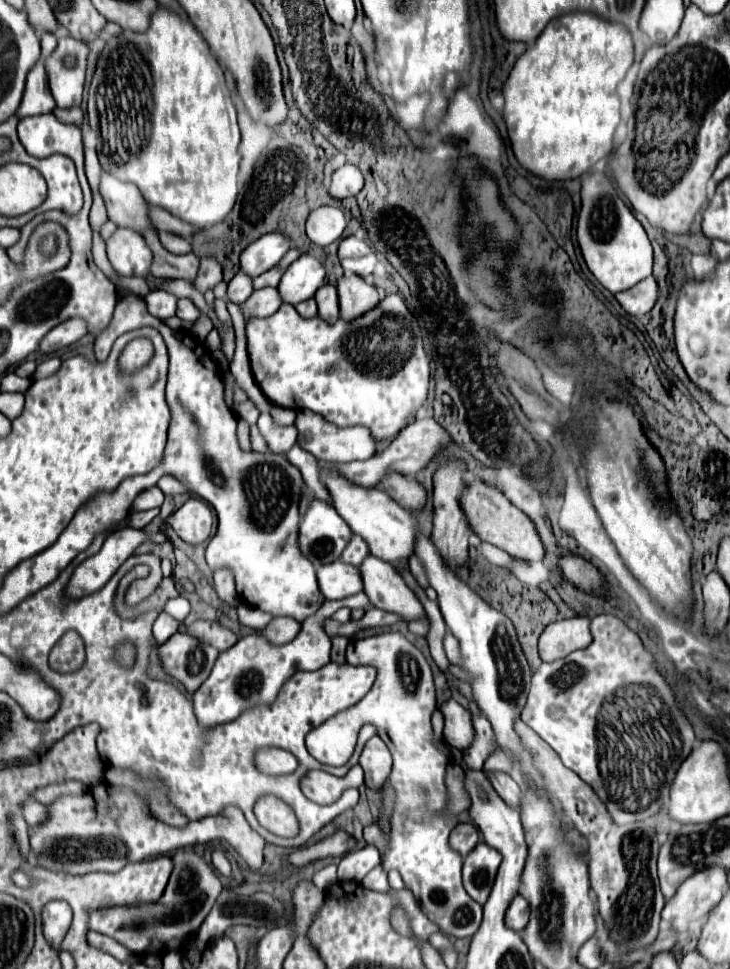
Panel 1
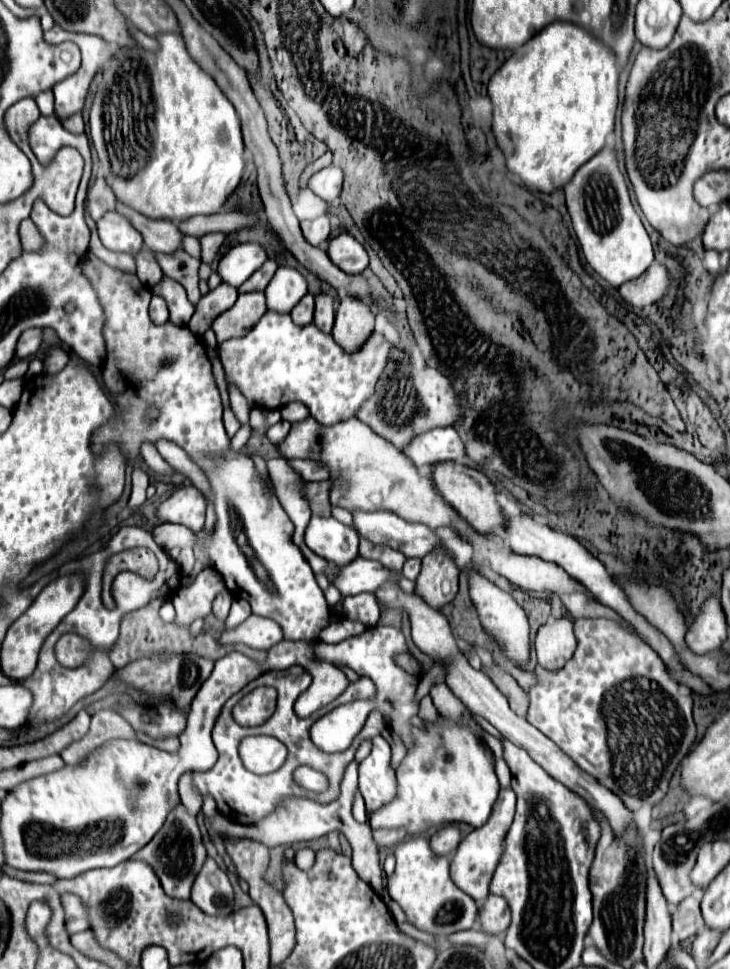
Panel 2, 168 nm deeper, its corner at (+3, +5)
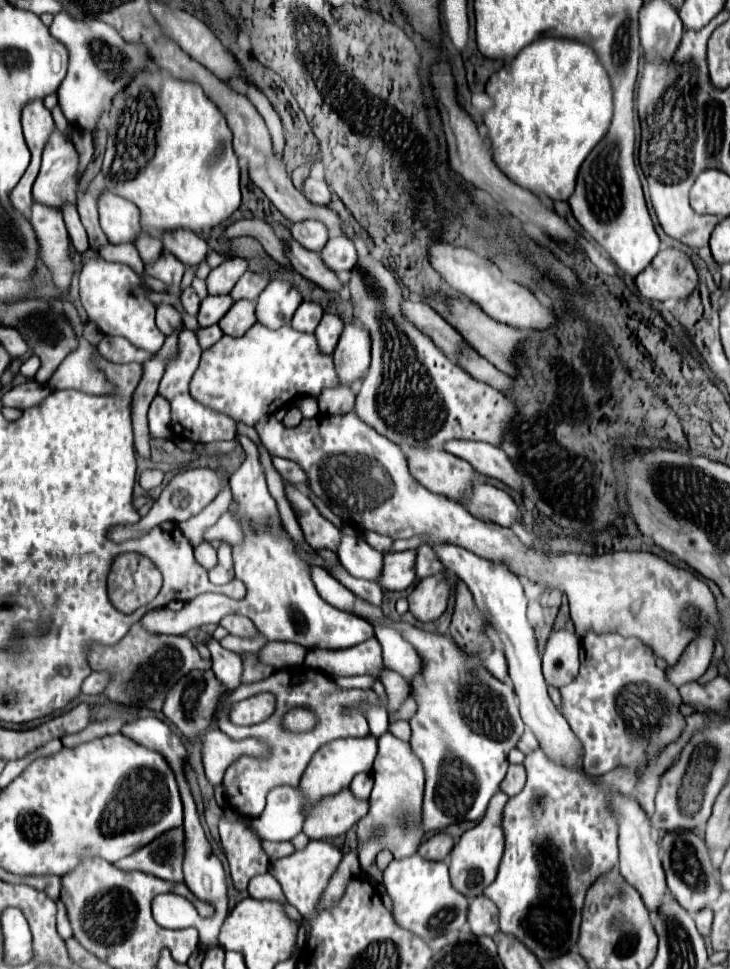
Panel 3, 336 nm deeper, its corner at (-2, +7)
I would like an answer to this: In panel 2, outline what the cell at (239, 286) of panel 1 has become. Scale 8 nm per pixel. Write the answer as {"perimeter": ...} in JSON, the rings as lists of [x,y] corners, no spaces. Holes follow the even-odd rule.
{"perimeter":[[[225,282],[219,284],[215,290],[211,290],[207,296],[203,296],[199,300],[195,314],[189,322],[189,330],[197,336],[203,336],[203,332],[211,326],[211,322],[235,304],[237,296],[239,296],[239,292],[235,286],[225,284]]]}

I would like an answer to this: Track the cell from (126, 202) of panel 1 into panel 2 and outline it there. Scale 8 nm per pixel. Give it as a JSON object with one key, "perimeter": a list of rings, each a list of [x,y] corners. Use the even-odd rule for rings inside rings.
{"perimeter":[[[117,202],[117,212],[121,212],[129,222],[133,224],[135,230],[141,232],[145,246],[153,252],[175,252],[181,248],[181,232],[171,220],[153,220],[131,206],[125,206],[123,202]]]}

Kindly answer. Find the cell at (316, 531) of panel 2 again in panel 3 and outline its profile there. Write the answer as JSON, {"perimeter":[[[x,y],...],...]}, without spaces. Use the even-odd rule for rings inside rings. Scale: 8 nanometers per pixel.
{"perimeter":[[[342,536],[342,544],[338,548],[338,560],[356,578],[378,582],[378,576],[382,576],[384,554],[368,546],[368,542],[362,536],[358,538]]]}

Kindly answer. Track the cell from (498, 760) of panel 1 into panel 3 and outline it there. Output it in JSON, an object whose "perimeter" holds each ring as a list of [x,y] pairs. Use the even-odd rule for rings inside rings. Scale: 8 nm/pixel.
{"perimeter":[[[510,764],[508,774],[502,780],[502,784],[500,784],[500,790],[504,794],[508,794],[508,796],[516,796],[524,788],[524,782],[526,782],[526,770],[524,770],[524,766]]]}

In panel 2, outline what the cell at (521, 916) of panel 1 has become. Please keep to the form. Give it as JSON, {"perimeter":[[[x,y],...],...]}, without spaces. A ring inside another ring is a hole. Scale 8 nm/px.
{"perimeter":[[[489,894],[483,908],[479,910],[481,930],[487,934],[501,934],[509,928],[509,906],[501,896]]]}

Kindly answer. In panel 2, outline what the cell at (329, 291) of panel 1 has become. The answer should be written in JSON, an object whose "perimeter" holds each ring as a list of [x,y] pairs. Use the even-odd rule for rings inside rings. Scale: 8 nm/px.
{"perimeter":[[[317,294],[315,296],[315,326],[323,332],[331,332],[333,328],[333,316],[335,316],[335,302],[329,294]]]}

